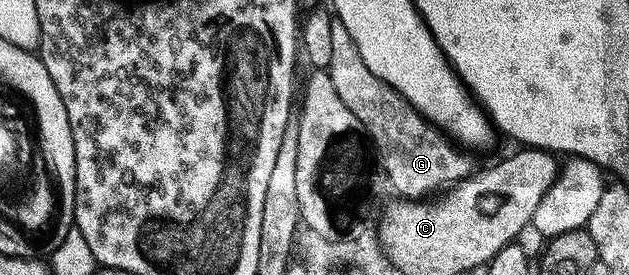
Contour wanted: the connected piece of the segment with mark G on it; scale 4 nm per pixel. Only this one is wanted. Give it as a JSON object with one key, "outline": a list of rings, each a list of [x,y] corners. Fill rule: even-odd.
{"outline":[[[339,18],[333,20],[331,38],[335,48],[328,69],[331,81],[335,81],[335,90],[339,92],[343,105],[359,117],[370,144],[379,156],[379,167],[388,186],[390,183],[401,194],[398,196],[402,200],[425,201],[436,196],[433,195],[436,191],[448,192],[458,183],[472,178],[475,174],[474,156],[426,121],[394,87],[367,69],[367,61],[363,61],[351,33],[347,33],[347,25],[343,25]]]}

